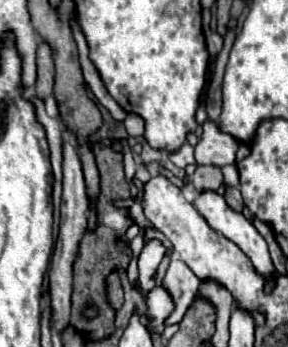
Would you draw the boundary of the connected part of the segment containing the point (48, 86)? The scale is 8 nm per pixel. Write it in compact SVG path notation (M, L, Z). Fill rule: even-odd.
M46 43L38 47L38 81L36 81L36 97L46 99L54 93L54 61L52 51Z

